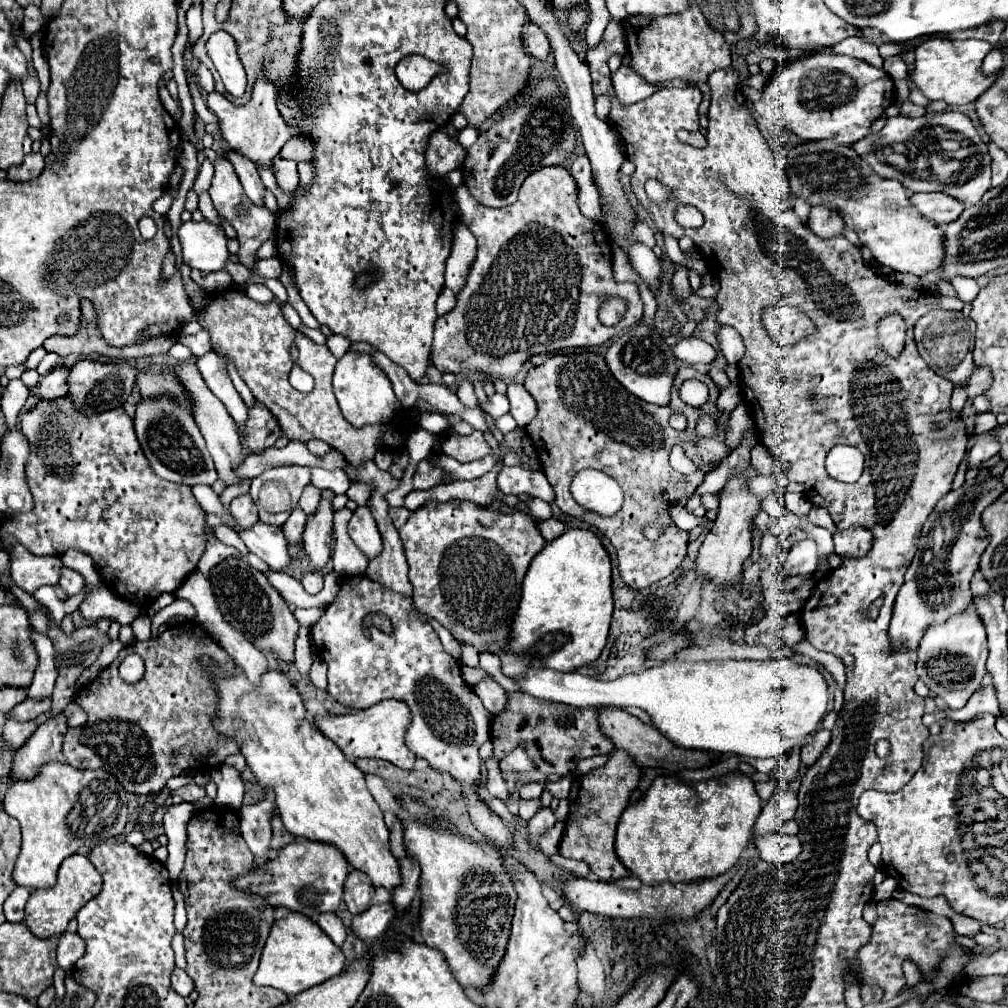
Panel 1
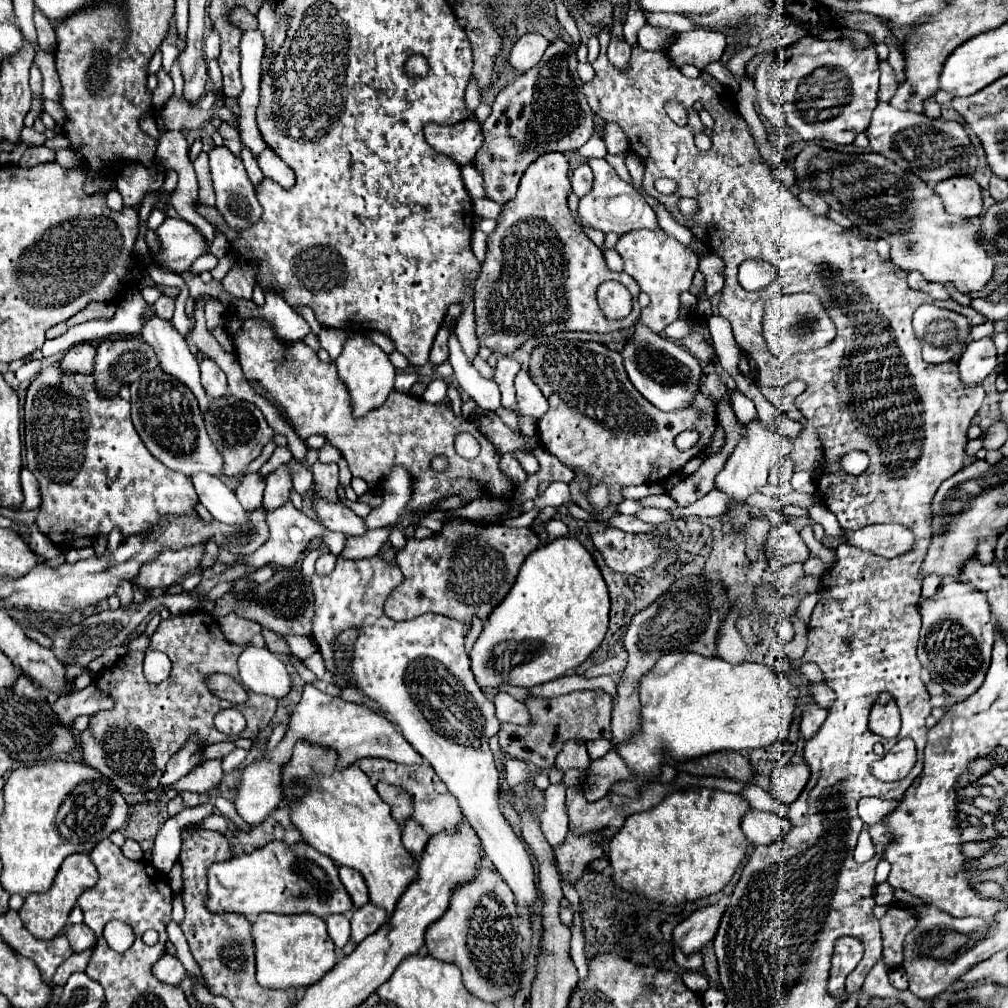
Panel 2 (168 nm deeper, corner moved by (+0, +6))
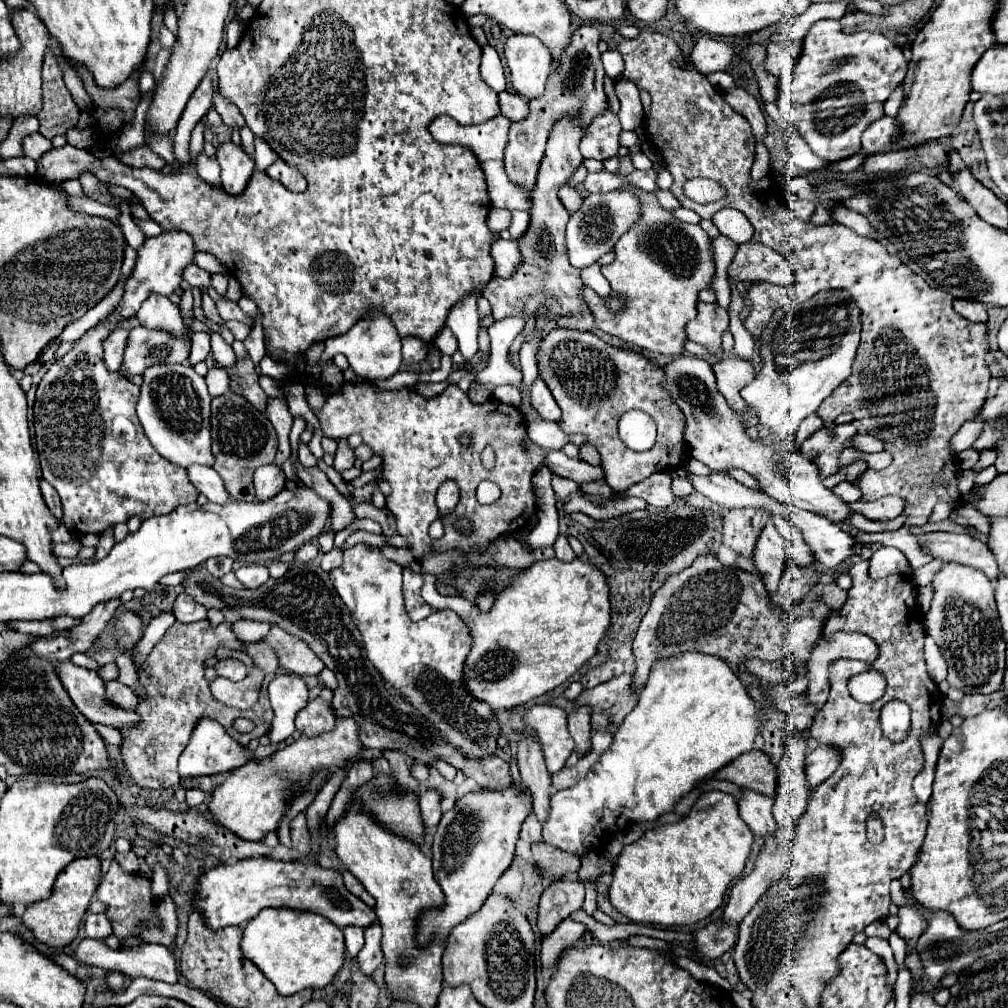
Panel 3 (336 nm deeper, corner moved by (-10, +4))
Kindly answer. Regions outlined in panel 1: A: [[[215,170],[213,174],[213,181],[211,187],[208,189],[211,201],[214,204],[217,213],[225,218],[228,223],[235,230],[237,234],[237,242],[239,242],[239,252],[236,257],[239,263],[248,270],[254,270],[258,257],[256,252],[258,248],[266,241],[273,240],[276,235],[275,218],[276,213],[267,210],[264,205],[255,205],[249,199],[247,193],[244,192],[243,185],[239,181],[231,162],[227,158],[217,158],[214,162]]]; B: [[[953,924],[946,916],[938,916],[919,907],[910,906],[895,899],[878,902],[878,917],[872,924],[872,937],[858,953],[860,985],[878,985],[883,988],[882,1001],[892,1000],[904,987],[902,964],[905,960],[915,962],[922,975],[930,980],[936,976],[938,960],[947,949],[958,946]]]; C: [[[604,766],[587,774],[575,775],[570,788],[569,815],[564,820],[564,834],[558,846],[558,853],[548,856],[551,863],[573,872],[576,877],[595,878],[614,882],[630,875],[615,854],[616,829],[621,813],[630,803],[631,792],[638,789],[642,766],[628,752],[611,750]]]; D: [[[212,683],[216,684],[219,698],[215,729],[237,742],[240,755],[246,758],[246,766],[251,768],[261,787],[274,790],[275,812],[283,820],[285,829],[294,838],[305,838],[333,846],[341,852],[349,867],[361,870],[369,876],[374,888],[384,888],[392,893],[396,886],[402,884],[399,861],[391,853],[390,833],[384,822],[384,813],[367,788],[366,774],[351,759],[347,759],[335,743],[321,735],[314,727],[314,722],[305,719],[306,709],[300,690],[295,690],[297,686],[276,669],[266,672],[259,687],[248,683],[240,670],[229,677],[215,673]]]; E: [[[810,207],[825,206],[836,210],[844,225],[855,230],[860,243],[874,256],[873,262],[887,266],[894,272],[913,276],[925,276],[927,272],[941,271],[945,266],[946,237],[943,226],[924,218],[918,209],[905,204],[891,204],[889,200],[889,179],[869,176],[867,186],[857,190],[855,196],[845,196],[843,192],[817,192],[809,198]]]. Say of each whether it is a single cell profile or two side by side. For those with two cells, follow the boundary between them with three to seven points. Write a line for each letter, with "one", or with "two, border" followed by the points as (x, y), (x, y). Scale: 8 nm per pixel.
A: one
B: one
C: two, border (557, 853), (569, 858), (581, 859), (588, 865), (592, 873)
D: one
E: one

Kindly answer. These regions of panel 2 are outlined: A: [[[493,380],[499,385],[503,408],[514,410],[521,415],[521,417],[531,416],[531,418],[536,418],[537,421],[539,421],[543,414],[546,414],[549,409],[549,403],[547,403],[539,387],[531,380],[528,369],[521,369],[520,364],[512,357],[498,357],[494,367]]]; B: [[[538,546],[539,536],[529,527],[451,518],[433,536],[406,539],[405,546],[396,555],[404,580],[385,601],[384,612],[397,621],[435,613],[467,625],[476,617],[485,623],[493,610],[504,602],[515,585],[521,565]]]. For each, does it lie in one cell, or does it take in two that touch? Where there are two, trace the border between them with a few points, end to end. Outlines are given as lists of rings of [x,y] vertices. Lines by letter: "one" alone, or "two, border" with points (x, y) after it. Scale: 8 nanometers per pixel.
A: two, border (520, 368), (513, 379), (516, 410)
B: one

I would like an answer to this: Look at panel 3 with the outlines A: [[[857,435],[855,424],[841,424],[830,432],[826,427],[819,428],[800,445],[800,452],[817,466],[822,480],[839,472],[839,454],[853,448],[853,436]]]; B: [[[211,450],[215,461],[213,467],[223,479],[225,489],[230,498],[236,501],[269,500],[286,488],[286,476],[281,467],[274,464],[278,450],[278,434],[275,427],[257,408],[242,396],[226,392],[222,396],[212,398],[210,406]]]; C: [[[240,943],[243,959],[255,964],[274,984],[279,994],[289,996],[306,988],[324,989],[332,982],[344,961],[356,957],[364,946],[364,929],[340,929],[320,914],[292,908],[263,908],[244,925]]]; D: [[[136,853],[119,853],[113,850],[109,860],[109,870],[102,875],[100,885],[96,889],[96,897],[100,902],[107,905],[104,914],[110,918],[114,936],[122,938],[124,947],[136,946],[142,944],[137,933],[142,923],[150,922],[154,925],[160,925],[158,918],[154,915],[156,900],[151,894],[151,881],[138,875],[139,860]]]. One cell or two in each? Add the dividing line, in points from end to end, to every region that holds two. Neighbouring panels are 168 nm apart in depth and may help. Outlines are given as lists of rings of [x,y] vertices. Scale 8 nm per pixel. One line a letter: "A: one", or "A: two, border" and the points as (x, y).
A: one
B: two, border (273, 464), (261, 465), (253, 473), (252, 483), (256, 499)
C: two, border (342, 929), (344, 943), (347, 956)
D: two, border (111, 859), (113, 858), (126, 871), (137, 874)

